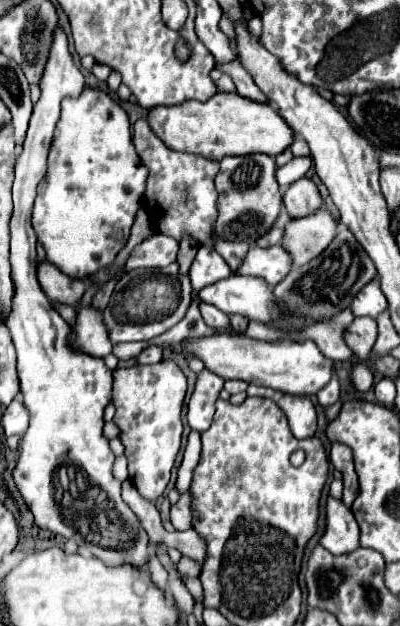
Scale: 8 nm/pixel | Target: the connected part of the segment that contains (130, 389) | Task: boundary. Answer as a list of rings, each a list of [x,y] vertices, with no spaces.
[[[158,362],[150,366],[132,366],[132,368],[116,368],[114,370],[114,392],[112,392],[112,404],[116,406],[116,416],[114,422],[120,426],[122,434],[122,444],[126,448],[126,458],[128,458],[128,470],[130,470],[130,480],[138,488],[138,492],[146,500],[156,500],[164,494],[168,482],[170,482],[170,472],[180,448],[180,438],[182,438],[182,400],[186,394],[186,376],[174,362]]]

